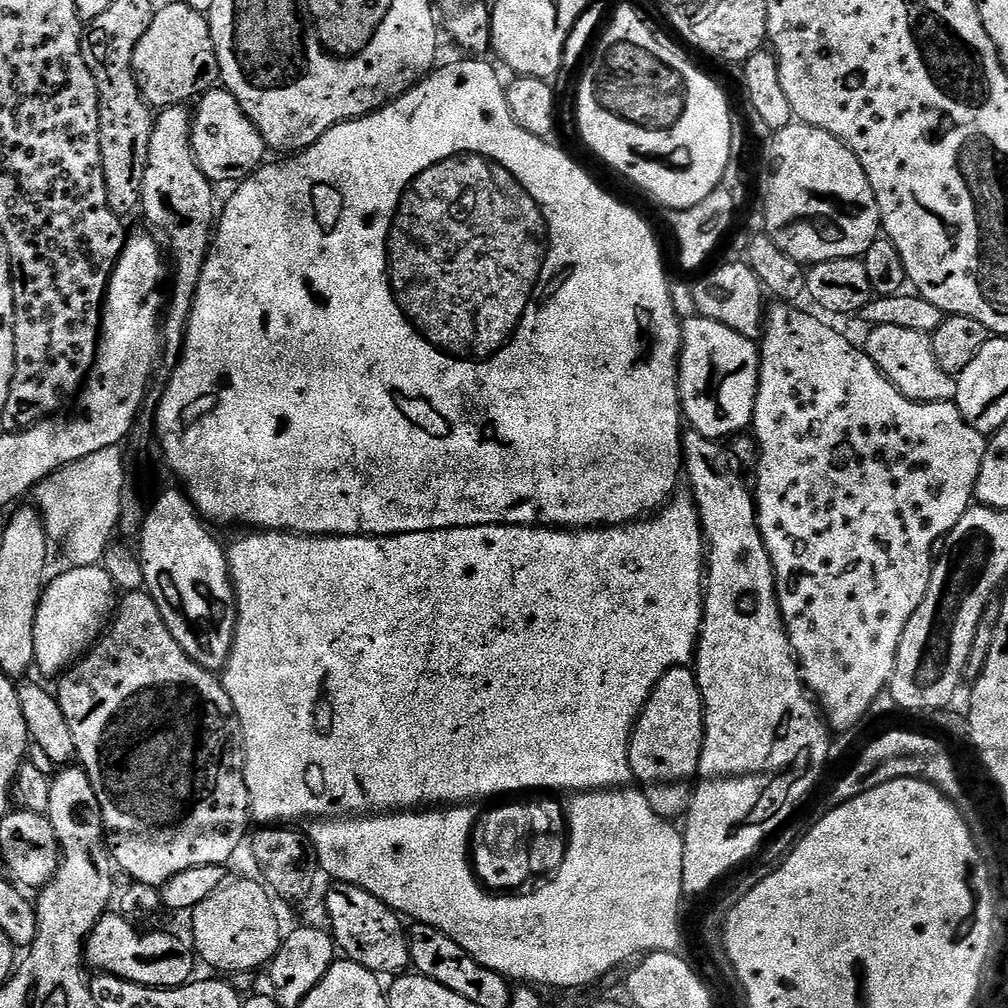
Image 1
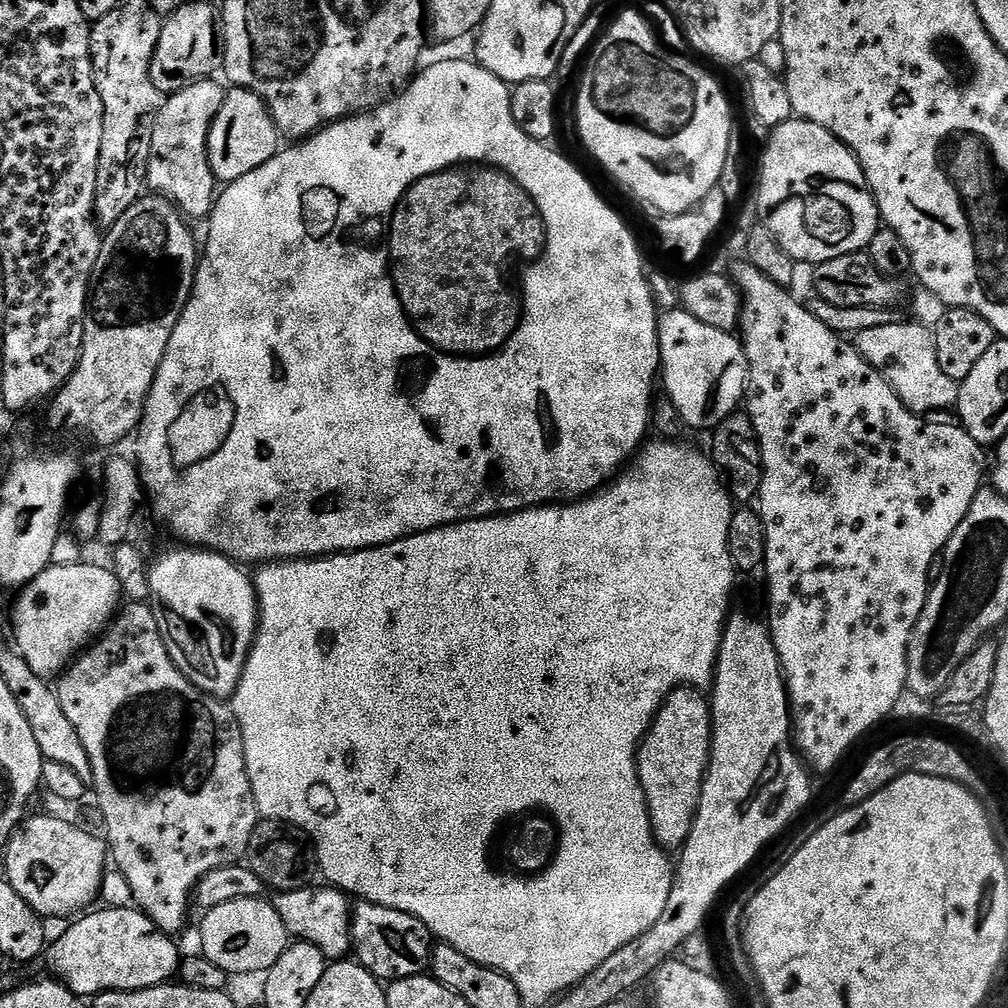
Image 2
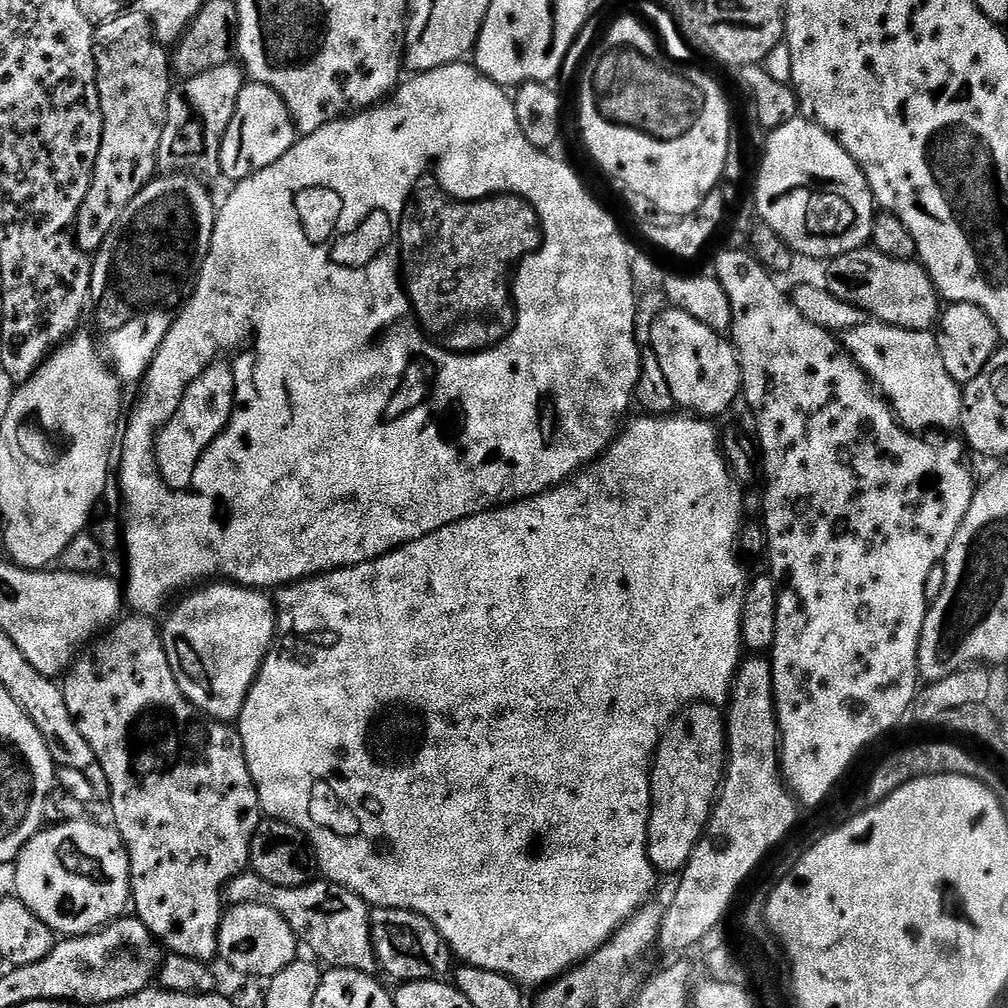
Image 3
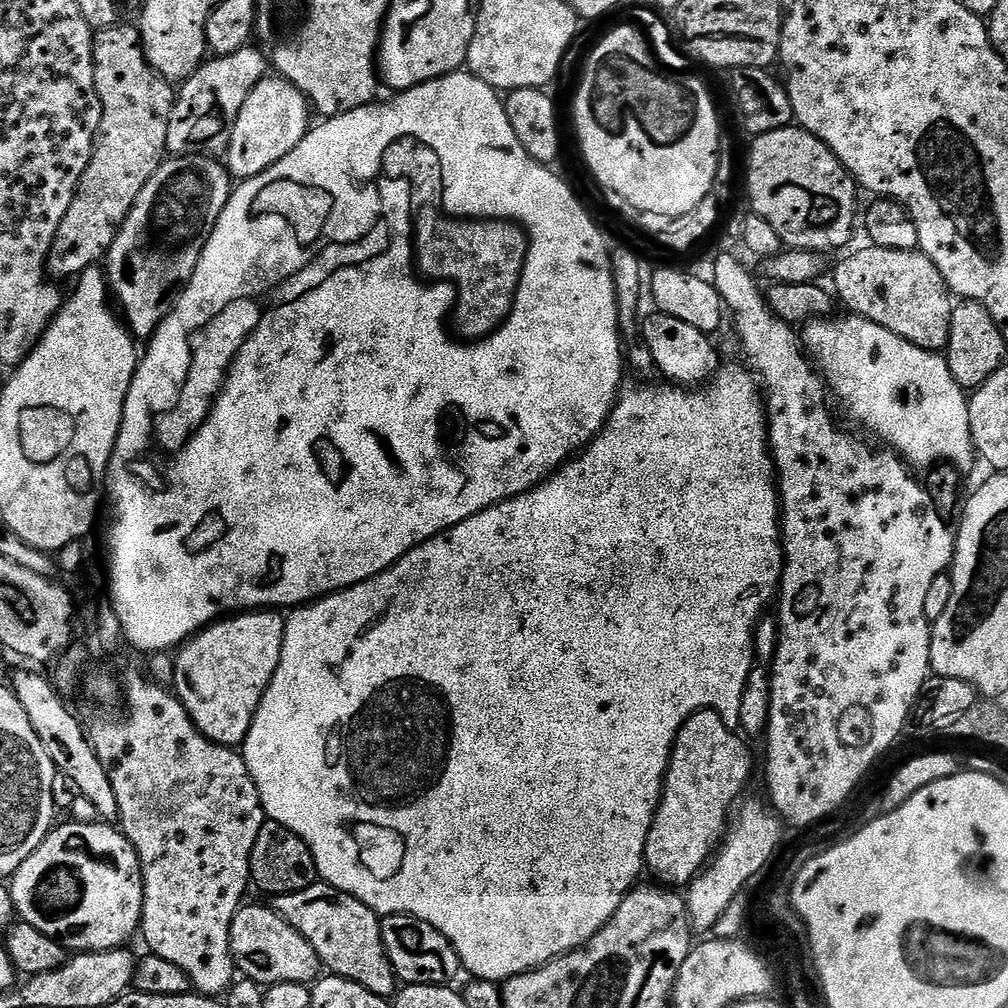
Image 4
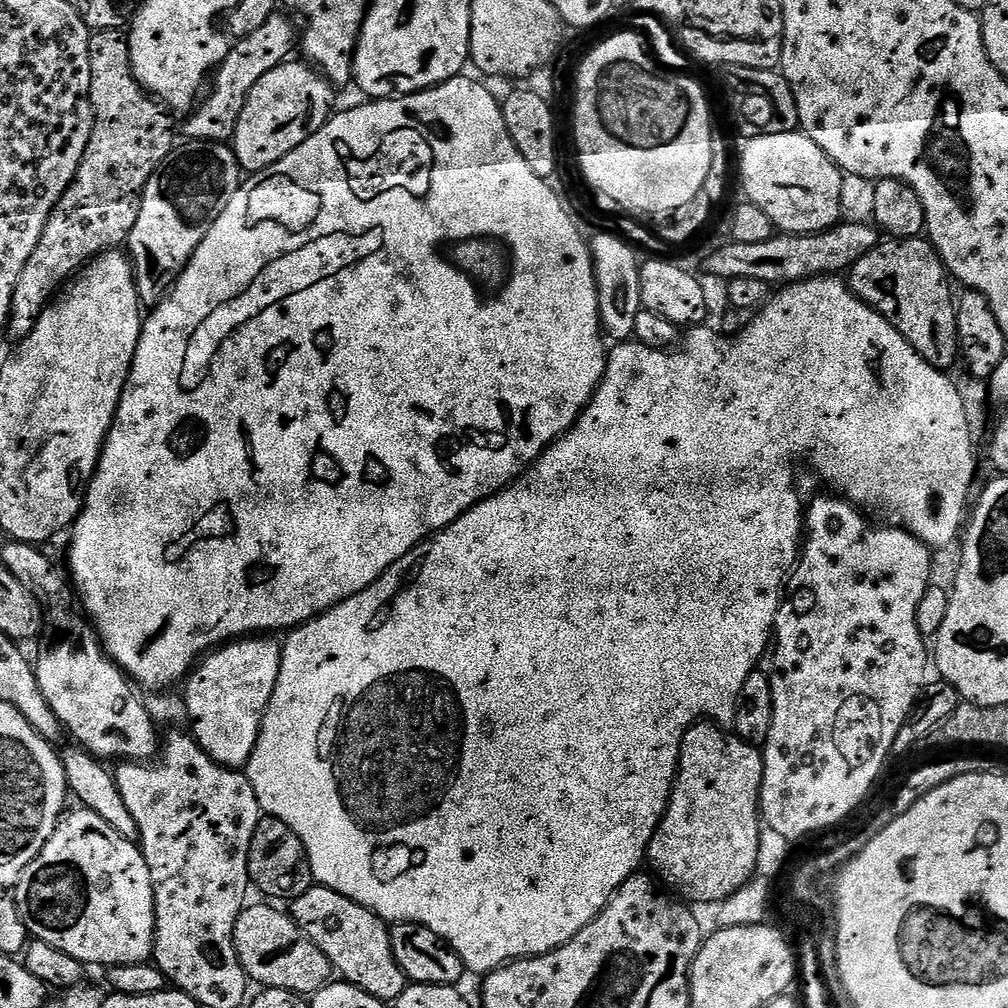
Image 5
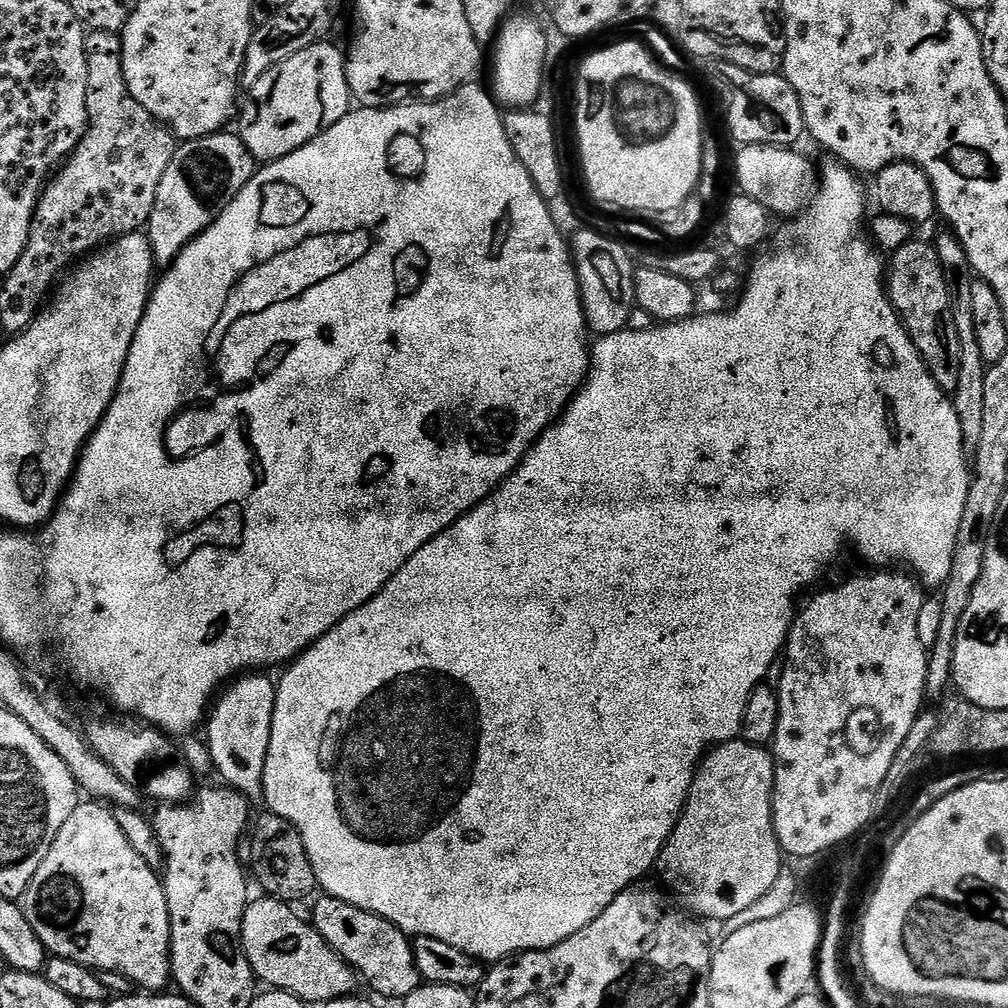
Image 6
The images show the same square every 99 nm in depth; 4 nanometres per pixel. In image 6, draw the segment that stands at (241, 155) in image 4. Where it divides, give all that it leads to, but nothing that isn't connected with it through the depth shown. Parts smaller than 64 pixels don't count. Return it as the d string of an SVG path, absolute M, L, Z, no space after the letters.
M329 42L311 44L306 50L298 50L298 54L290 54L282 62L278 62L258 82L254 82L247 89L248 101L243 101L238 112L240 128L238 135L245 146L252 152L253 158L258 162L271 162L281 160L294 150L306 146L316 136L321 136L330 126L334 126L350 111L350 93L348 90L348 70L346 56Z

